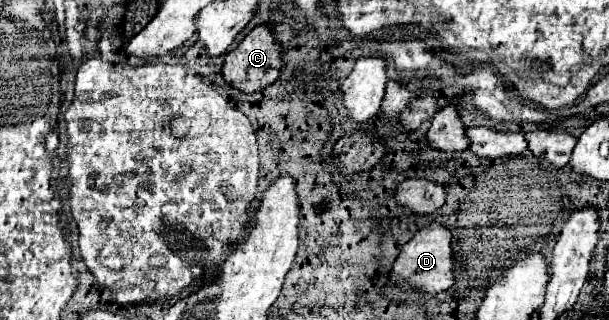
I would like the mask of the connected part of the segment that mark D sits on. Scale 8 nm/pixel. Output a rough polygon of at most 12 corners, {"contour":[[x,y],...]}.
{"contour":[[431,222],[407,242],[393,280],[431,296],[455,284],[451,228]]}

